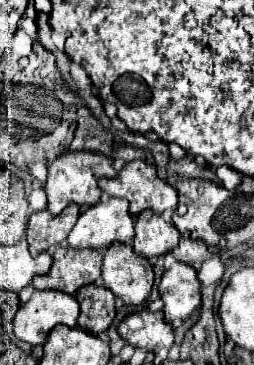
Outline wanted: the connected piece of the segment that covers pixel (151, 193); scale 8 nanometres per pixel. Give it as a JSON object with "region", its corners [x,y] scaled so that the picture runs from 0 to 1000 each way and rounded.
{"region":[[[571,438],[492,449],[453,488],[398,488],[390,515],[437,537],[508,548],[524,592],[563,575],[642,586],[665,570],[697,570],[697,521],[618,482],[610,449]]]}

